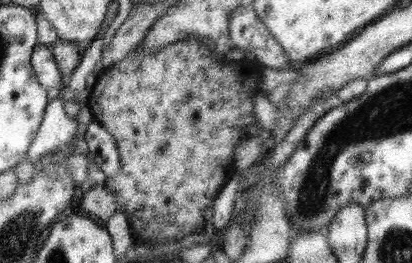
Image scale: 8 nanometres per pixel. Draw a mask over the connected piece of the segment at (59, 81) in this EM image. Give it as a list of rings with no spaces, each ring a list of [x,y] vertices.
[[[39,43],[34,48],[31,58],[34,71],[37,73],[39,84],[43,88],[59,88],[66,84],[66,78],[63,77],[61,69],[58,67],[57,60],[49,45]]]

